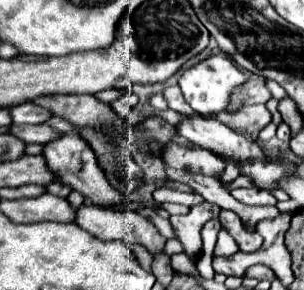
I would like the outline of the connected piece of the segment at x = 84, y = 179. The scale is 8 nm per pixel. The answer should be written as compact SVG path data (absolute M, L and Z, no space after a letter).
M77 133L63 135L63 137L47 143L43 147L43 153L41 155L47 161L47 167L57 175L57 181L69 185L73 191L79 191L83 197L91 199L91 203L107 207L107 205L115 205L115 203L121 203L123 201L123 195L109 185L107 177L105 177L104 172L97 165L95 153L89 149L89 145Z

